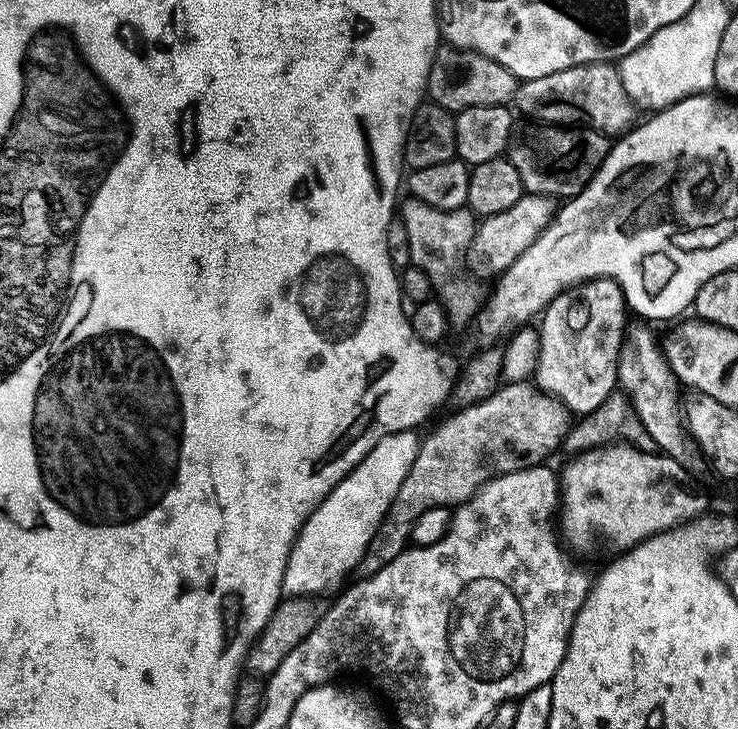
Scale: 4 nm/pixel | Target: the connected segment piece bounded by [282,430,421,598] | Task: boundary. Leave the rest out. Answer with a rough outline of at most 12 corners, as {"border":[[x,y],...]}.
{"border":[[382,438],[308,515],[282,577],[289,597],[364,559],[421,441]]}

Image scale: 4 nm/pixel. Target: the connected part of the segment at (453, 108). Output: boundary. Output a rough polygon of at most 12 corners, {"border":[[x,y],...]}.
{"border":[[440,46],[426,96],[455,114],[507,105],[516,75],[486,54]]}

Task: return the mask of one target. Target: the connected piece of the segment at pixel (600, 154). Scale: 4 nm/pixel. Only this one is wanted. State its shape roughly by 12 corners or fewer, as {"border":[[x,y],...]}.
{"border":[[532,128],[506,156],[528,194],[568,198],[608,156],[603,132]]}

